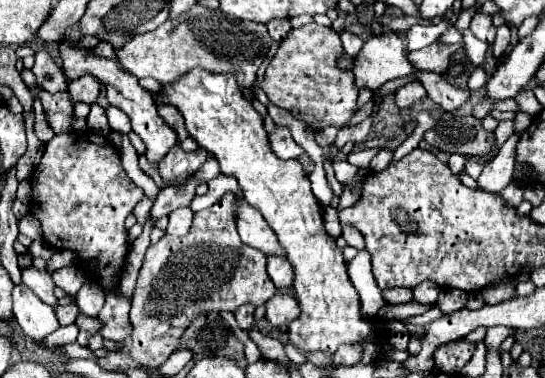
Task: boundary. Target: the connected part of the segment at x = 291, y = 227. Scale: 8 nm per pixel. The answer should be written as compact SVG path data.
M195 68L171 84L161 84L153 100L155 104L175 106L183 114L189 136L219 162L221 172L239 180L243 198L261 210L267 224L275 230L281 248L295 268L293 288L301 306L301 316L287 330L291 344L303 352L323 350L333 354L339 344L365 342L361 362L375 362L381 354L375 340L377 324L361 316L359 294L349 282L343 250L337 248L335 238L323 228L321 206L311 192L311 182L297 160L281 160L273 154L263 130L263 118L245 100L235 76Z

